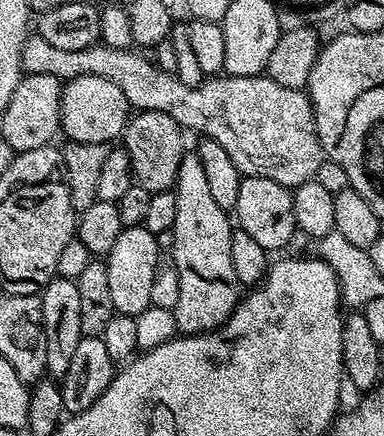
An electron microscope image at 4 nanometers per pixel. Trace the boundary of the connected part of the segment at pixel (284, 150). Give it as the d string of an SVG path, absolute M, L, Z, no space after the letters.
M28 36L21 51L24 74L53 75L66 83L81 75L101 75L109 83L117 83L125 94L128 106L135 111L165 111L184 130L203 133L206 140L221 143L233 159L233 167L243 177L264 177L281 183L286 189L312 180L325 154L315 126L311 98L303 89L281 87L266 75L258 77L208 76L199 86L187 87L174 73L159 68L154 60L142 57L131 49L118 49L102 43L81 51L65 51L53 47L49 39Z

